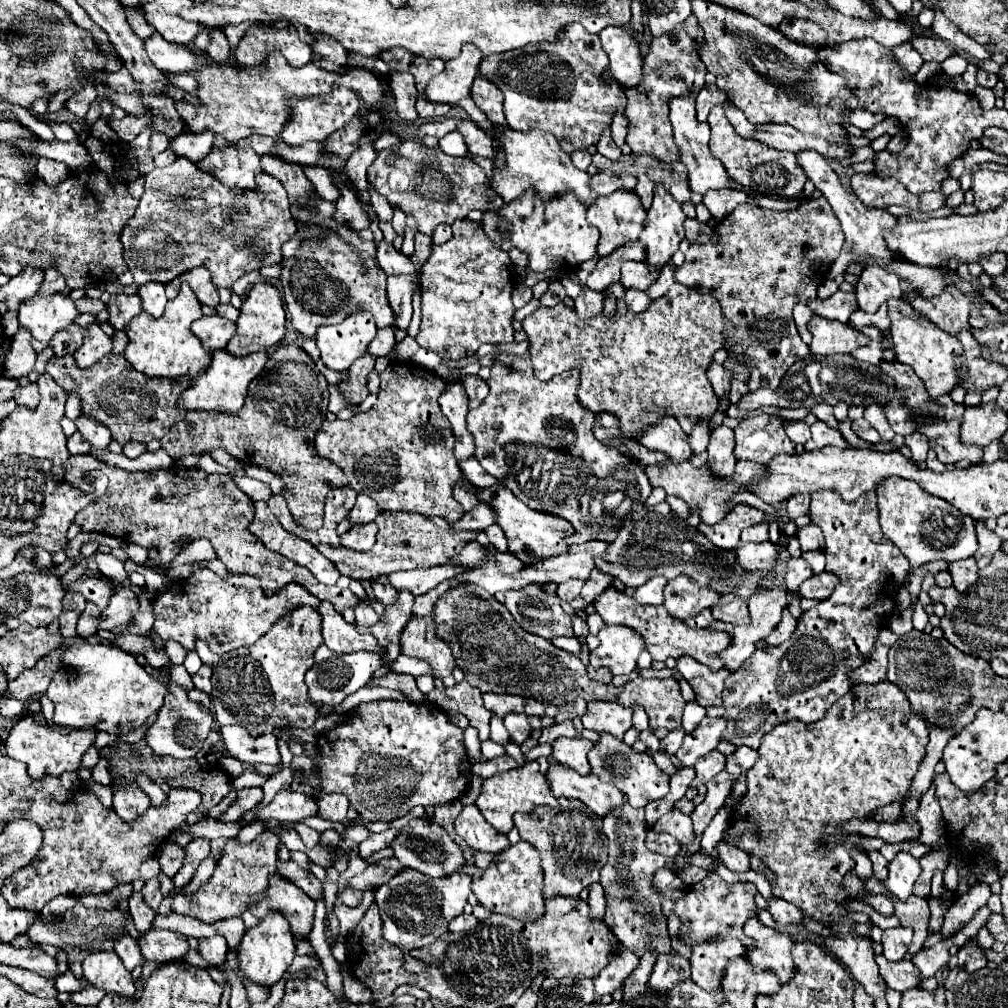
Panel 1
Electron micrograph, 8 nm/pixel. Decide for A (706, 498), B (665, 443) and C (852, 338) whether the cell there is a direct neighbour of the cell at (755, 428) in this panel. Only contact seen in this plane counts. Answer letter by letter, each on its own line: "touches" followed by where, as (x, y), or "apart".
A: touches (751, 461)
B: apart
C: apart

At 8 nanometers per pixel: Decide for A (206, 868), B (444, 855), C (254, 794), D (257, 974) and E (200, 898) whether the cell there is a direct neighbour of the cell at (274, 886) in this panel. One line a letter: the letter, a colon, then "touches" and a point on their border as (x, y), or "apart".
A: apart
B: apart
C: apart
D: touches (285, 920)
E: touches (263, 893)

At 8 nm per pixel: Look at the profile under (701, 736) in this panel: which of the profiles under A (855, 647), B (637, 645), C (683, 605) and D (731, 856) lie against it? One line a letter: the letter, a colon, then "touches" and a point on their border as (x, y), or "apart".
A: touches (724, 727)
B: apart
C: apart
D: apart

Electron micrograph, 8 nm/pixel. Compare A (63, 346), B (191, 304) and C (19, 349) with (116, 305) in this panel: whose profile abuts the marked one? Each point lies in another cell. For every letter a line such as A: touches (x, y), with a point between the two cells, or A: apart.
A: apart
B: touches (131, 317)
C: apart

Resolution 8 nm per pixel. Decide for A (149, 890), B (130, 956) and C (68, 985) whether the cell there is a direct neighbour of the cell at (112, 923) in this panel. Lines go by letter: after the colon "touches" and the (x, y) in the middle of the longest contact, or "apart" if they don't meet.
A: apart
B: touches (114, 938)
C: touches (75, 975)

